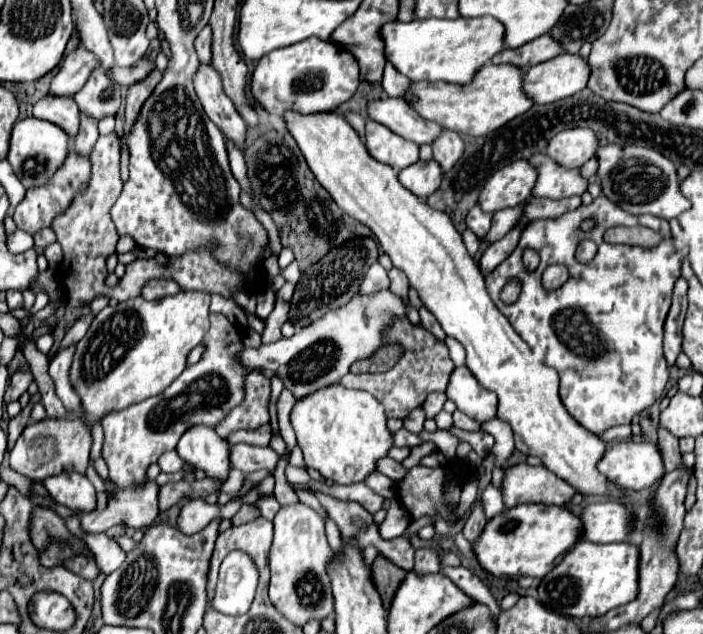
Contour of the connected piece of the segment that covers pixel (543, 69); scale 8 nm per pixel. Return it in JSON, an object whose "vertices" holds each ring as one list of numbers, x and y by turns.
{"vertices":[[559,54,525,72,525,92,535,104,549,104,569,98,589,82,589,62,579,54]]}

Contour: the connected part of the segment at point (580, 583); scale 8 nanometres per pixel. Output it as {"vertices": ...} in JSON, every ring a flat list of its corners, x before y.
{"vertices":[[581,540,539,586,539,600,551,612,571,618,601,616,617,606,629,604,637,598,637,560,639,548,633,542,621,544,589,544]]}

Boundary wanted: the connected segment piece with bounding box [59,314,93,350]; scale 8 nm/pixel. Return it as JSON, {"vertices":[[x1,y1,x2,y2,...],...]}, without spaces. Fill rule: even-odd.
{"vertices":[[87,314,87,316,79,318,79,320,77,320,69,330,67,330,65,338,63,338,61,344,59,344,59,350,65,350,65,348,77,344,77,340,81,340,81,336,85,336,85,332,87,332,91,320,93,320,93,314]]}

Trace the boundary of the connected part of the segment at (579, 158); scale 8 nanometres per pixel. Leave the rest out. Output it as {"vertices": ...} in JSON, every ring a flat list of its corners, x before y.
{"vertices":[[573,128,551,138,547,154,563,168,581,168,595,156,597,138,589,128]]}

